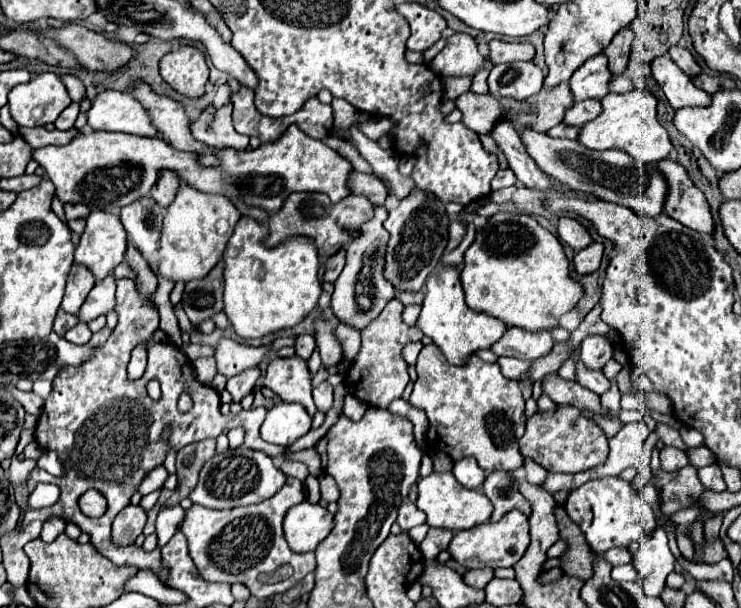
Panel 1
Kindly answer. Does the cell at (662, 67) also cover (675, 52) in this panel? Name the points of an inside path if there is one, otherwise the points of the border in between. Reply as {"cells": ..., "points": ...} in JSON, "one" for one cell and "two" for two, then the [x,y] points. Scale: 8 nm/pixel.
{"cells":"two","points":[[668,53],[670,55],[670,58],[672,58],[672,60],[678,65],[678,68],[680,68],[682,72],[685,72],[692,79]]}

